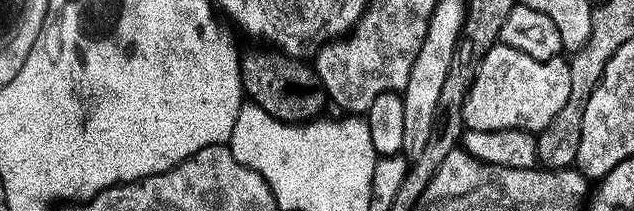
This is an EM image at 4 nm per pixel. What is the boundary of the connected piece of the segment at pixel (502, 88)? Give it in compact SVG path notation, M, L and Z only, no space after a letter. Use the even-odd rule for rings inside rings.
M498 44L481 62L473 90L465 101L465 124L479 133L522 129L540 134L567 107L571 99L569 61L536 61L506 45Z

